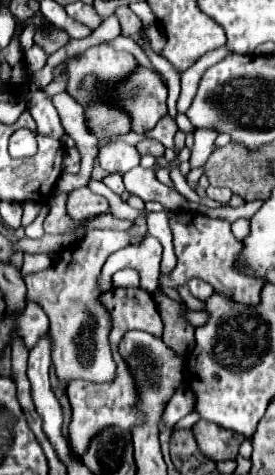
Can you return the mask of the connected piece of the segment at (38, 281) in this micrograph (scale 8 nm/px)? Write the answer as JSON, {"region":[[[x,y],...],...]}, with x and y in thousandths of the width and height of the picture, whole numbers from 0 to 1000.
{"region":[[[327,486],[291,516],[255,533],[255,545],[211,549],[196,562],[102,579],[95,592],[95,629],[138,642],[211,638],[211,659],[196,659],[196,773],[211,798],[240,811],[255,798],[313,802],[407,802],[422,789],[422,764],[400,743],[393,701],[400,701],[400,663],[356,638],[349,583],[385,549],[385,541],[465,516],[473,491],[458,486]]]}

